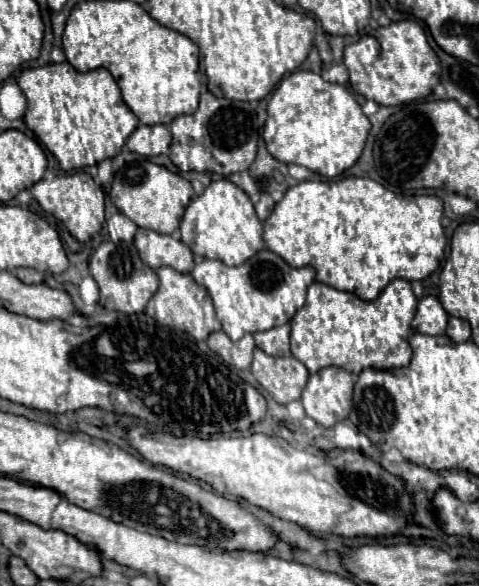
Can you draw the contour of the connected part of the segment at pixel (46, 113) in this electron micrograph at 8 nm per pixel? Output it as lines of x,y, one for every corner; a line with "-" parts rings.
50,63
38,69
24,69
18,87
28,99
24,115
28,129
58,159
64,171
116,157
138,127
138,117
124,105
120,89
106,69
80,73
70,63

